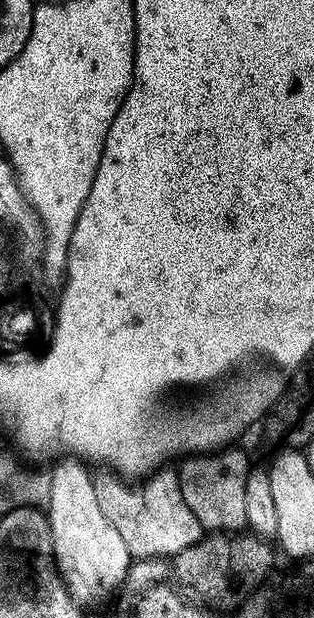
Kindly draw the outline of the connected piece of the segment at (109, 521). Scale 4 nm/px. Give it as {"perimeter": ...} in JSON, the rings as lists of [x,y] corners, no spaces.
{"perimeter":[[[176,482],[161,483],[146,499],[127,499],[124,494],[112,489],[105,489],[97,495],[99,517],[107,524],[107,529],[119,537],[123,549],[127,549],[130,562],[153,561],[155,559],[172,560],[202,546],[203,536],[199,525],[195,525],[191,513],[183,505],[183,497],[179,497]]]}

